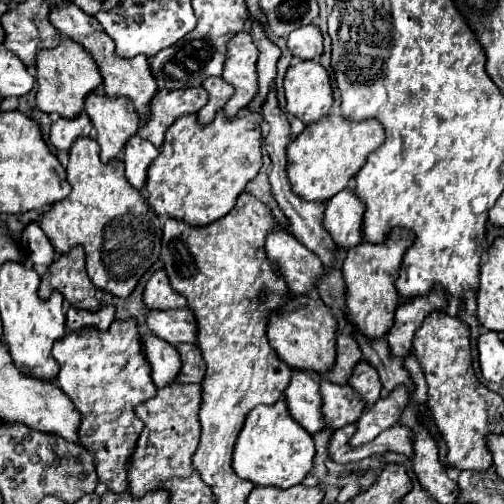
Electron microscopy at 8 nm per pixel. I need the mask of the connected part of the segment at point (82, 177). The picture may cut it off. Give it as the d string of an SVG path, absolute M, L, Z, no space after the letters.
M135 134L125 146L125 164L121 160L101 164L99 144L95 140L75 140L69 150L67 166L71 194L65 200L53 204L53 208L43 214L39 222L57 254L67 254L73 246L83 246L87 252L87 274L91 282L99 290L105 290L117 298L127 298L135 290L139 278L159 258L163 236L161 222L147 206L145 194L139 192L145 188L147 168L157 158L157 154L159 148Z

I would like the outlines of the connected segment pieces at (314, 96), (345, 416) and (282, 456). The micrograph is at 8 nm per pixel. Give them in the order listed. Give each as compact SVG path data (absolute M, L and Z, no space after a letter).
M299 62L289 66L285 74L285 108L303 124L311 124L327 116L327 110L333 104L331 94L329 74L319 62Z
M321 382L321 396L323 396L323 416L329 428L343 428L347 424L355 424L363 412L363 398L351 390L351 386L339 386L333 382Z
M281 398L271 406L255 406L243 424L233 452L233 468L239 478L257 486L291 488L303 482L313 468L313 436L287 414L287 402Z

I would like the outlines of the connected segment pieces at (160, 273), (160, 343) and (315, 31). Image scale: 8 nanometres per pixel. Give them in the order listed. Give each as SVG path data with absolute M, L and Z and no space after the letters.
M157 270L143 292L143 300L147 304L147 308L151 310L171 310L171 308L183 308L187 306L187 300L179 294L175 294L175 290L171 290L171 282L167 278L165 270Z
M145 334L143 336L143 346L145 346L145 356L151 364L151 378L155 382L157 388L169 386L177 374L179 374L179 366L183 362L179 362L179 352L165 340L153 336L153 334Z
M301 26L289 34L287 46L301 60L317 60L323 54L323 36L317 26Z

